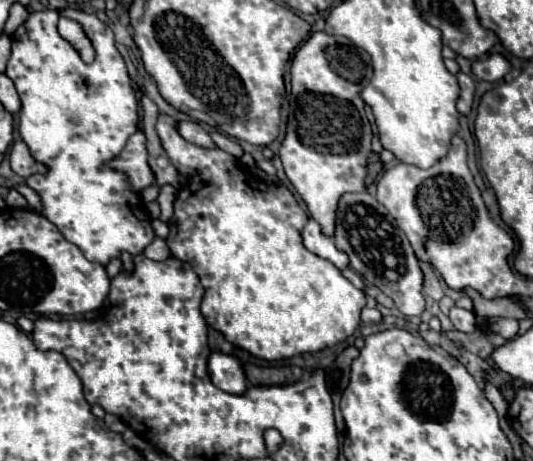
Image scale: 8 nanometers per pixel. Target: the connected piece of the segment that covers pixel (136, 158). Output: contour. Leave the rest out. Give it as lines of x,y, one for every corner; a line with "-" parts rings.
143,132
131,134
131,138
127,140
127,146
121,152
121,158
115,158
111,166
117,170
123,170
129,176
131,188
137,192
141,192
143,188
155,182
155,174
147,162
147,146
145,146

